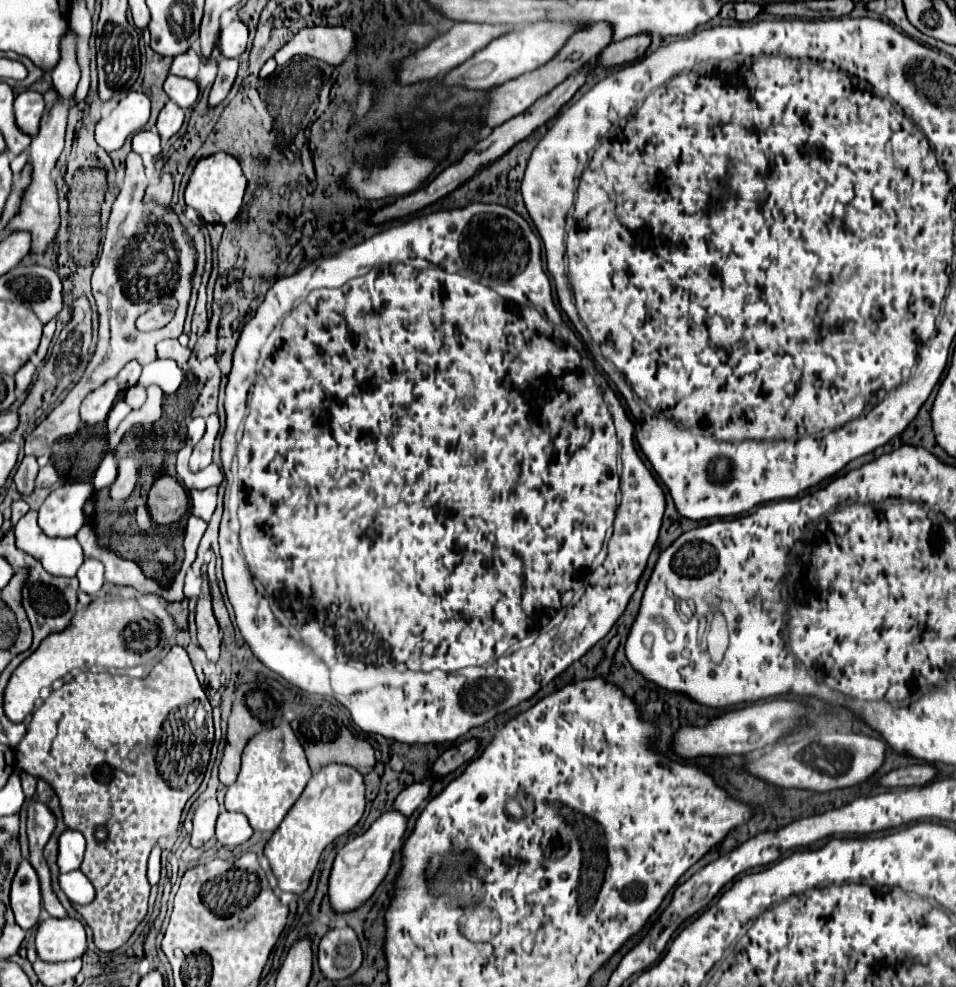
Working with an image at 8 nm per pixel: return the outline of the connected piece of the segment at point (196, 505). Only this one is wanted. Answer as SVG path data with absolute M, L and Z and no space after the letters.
M210 486L210 488L202 490L202 492L196 492L196 490L190 492L190 496L192 496L192 512L208 522L214 508L216 508L216 494L218 494L218 486Z

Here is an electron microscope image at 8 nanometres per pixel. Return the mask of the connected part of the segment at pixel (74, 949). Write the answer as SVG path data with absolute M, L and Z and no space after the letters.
M48 918L38 926L36 952L44 962L82 958L86 952L86 928L76 918Z

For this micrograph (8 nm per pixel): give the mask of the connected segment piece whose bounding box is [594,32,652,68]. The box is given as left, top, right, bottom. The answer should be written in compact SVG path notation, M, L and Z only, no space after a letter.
M644 32L624 38L620 42L610 42L610 46L604 48L604 52L600 52L594 64L600 68L608 68L608 66L620 66L620 64L632 62L646 52L650 42L652 42L650 34L644 34Z

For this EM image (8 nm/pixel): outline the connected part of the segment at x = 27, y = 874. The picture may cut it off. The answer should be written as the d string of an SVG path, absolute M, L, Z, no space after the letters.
M26 858L20 860L20 866L12 878L10 906L22 930L32 928L40 918L40 910L42 910L40 882L38 882L36 870Z

